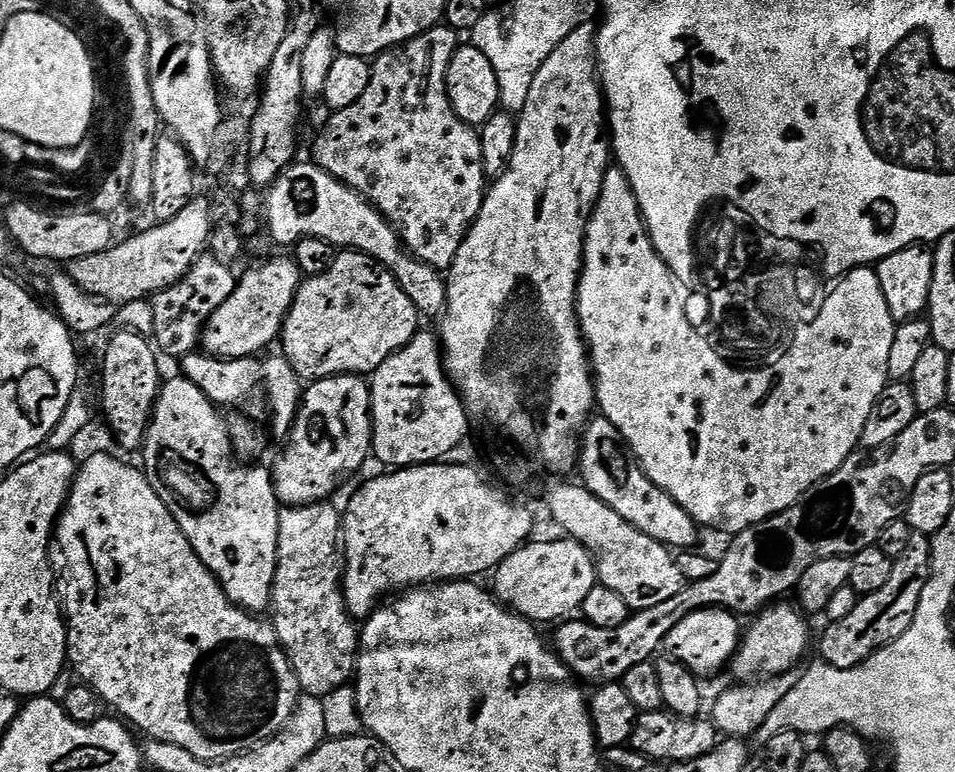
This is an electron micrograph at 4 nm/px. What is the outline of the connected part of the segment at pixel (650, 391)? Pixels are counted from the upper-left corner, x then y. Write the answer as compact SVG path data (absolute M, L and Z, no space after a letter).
M619 166L609 167L604 176L604 185L600 197L586 230L584 239L584 267L580 269L580 285L576 291L576 316L580 320L580 330L584 333L590 353L590 363L594 373L596 385L596 403L603 419L609 420L619 432L624 435L624 443L632 449L632 455L640 463L640 467L655 484L690 518L694 518L697 525L717 528L720 532L735 534L754 526L758 522L777 516L782 510L794 506L811 490L819 480L826 479L834 470L838 470L846 462L846 458L857 451L862 438L862 426L866 426L866 418L870 418L870 410L874 410L874 402L878 402L878 394L882 394L884 387L890 383L888 367L890 366L890 346L894 346L894 334L897 321L892 319L890 306L886 306L885 295L882 294L881 282L873 267L853 268L844 276L842 284L832 296L829 308L818 314L808 332L800 332L800 340L796 340L796 348L771 368L768 372L732 372L712 356L712 348L684 324L684 312L680 312L680 303L674 302L672 280L668 280L668 272L664 272L664 264L660 264L658 254L654 248L648 248L646 225L640 213L640 207L634 196L634 190L626 178L626 174Z

